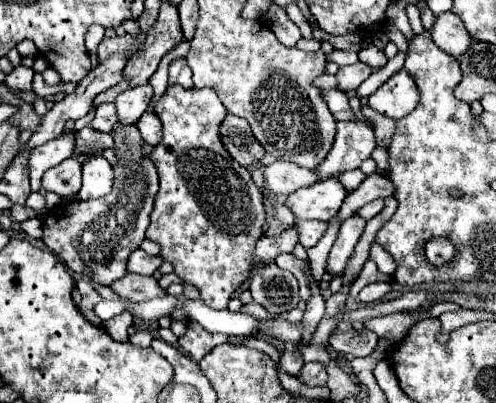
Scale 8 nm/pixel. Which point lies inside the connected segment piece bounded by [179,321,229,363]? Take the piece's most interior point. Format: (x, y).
(197, 342)

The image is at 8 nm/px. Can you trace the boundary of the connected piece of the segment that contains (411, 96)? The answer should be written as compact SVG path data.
M403 69L383 83L369 99L367 105L389 119L401 119L409 115L419 103L419 89L413 77Z

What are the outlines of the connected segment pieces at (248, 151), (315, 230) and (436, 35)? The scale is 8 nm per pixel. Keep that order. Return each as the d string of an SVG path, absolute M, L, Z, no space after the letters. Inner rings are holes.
M231 113L225 117L221 125L221 141L225 149L229 149L231 157L243 167L259 165L261 159L265 157L265 149L253 137L249 123Z
M309 219L309 221L297 221L297 227L299 227L299 241L305 249L309 247L315 247L319 243L319 239L325 235L327 231L327 223L325 221L315 221L315 219Z
M451 11L441 13L437 17L437 21L431 29L431 35L433 35L433 41L453 57L461 57L473 43L463 21Z

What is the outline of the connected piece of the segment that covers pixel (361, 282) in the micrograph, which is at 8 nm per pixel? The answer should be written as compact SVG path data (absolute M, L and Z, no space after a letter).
M367 261L367 263L365 263L365 267L363 267L363 271L359 273L357 281L351 285L351 293L349 293L349 295L351 295L353 299L357 299L359 291L361 291L365 285L375 283L375 281L391 281L391 277L389 277L389 275L385 275L385 273L381 273L381 271L377 269L375 261Z

